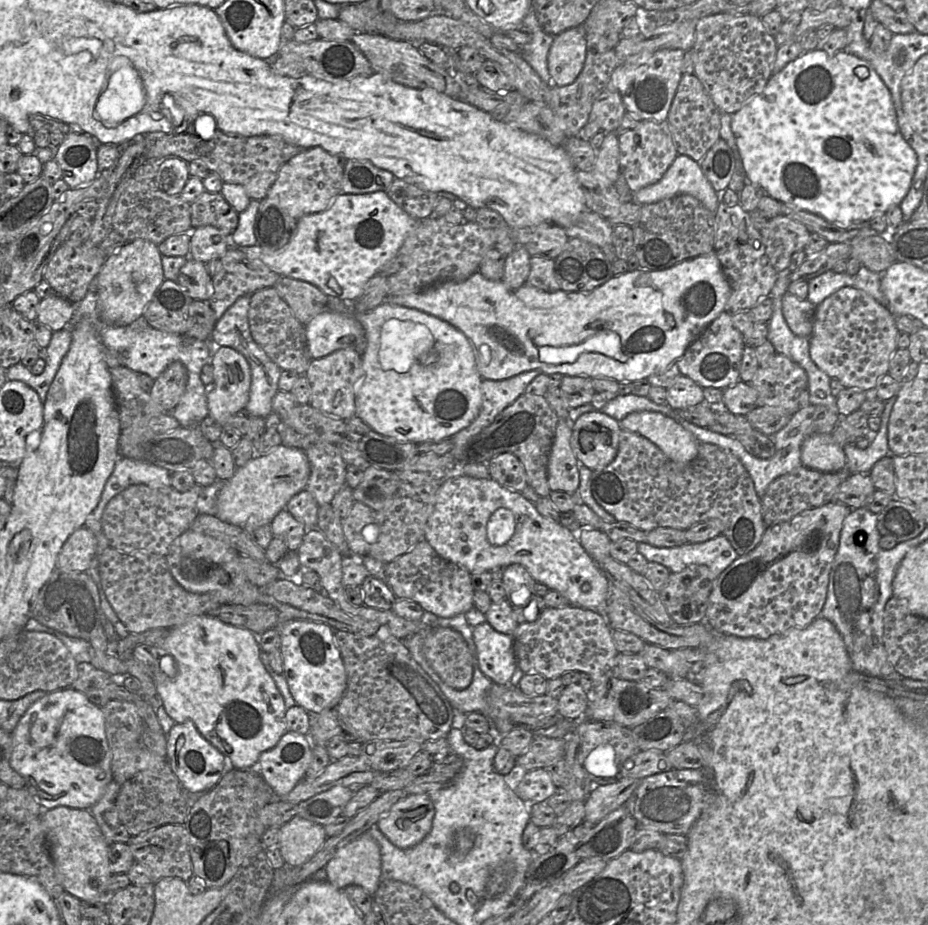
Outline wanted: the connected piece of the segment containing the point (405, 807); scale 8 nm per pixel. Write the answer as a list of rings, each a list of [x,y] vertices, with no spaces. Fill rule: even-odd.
[[[411,794],[396,802],[377,823],[396,847],[408,849],[431,831],[435,810],[428,794]]]

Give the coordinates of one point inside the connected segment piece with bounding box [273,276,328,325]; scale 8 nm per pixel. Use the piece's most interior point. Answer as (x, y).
(306, 301)

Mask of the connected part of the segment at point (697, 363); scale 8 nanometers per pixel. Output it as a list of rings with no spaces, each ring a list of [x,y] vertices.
[[[723,311],[674,364],[677,364],[682,375],[691,378],[702,388],[724,390],[740,381],[740,365],[745,345],[743,335],[733,325],[731,314]]]

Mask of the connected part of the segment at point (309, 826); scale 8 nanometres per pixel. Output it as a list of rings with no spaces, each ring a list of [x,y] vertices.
[[[298,814],[279,827],[279,848],[289,866],[310,860],[327,839],[324,827]]]

